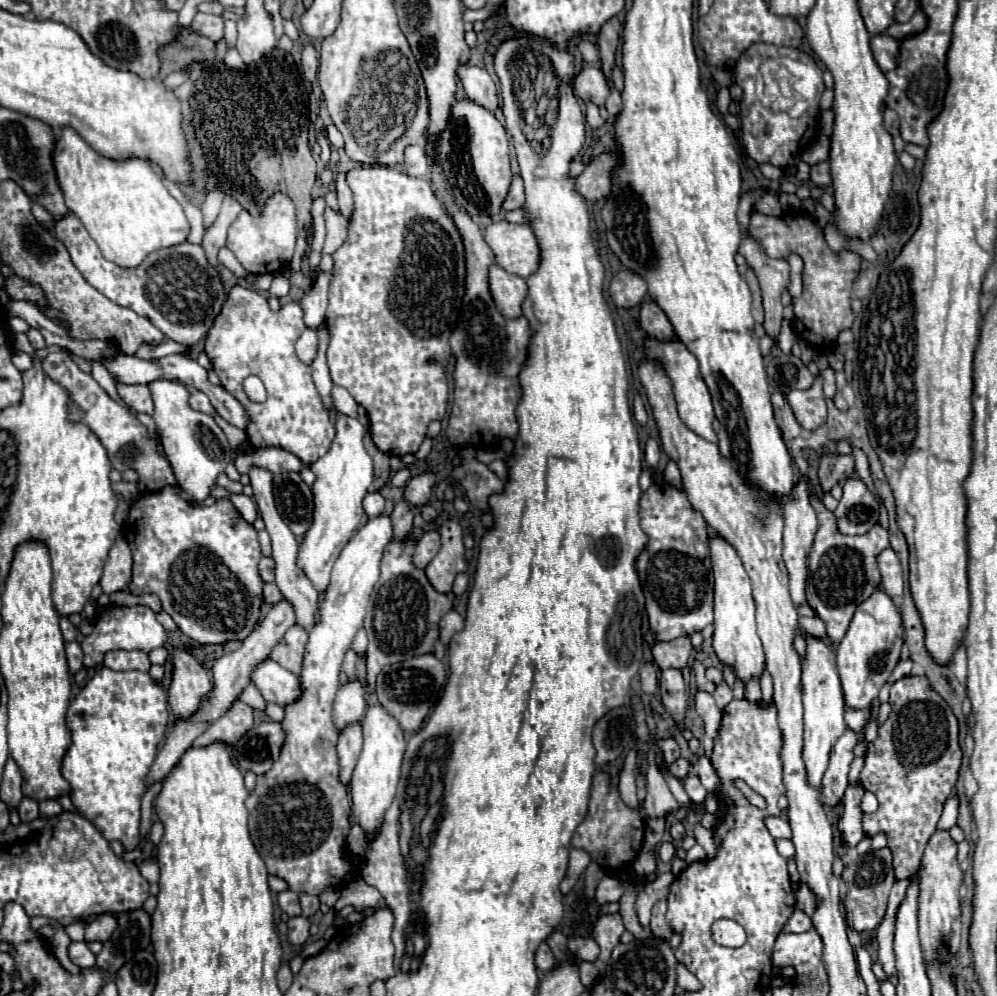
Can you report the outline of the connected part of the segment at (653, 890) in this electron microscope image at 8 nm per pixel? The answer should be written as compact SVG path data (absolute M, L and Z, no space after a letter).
M665 873L665 875L659 875L655 881L649 881L645 883L645 887L639 891L637 895L637 903L635 903L635 909L637 909L637 915L639 915L639 923L649 929L649 917L651 917L651 907L655 901L659 899L667 899L669 895L669 885L673 883L673 873Z

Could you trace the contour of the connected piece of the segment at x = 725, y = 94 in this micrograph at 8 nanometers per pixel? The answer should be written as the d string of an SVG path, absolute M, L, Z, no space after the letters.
M726 87L721 88L717 94L716 104L719 112L722 113L722 115L728 113L730 103L731 103L731 96L729 89Z

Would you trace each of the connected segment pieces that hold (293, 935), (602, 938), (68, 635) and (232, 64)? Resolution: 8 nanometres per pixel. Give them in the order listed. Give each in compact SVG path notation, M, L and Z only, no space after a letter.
M299 915L299 917L291 917L289 923L289 943L293 945L303 945L307 939L309 939L309 919Z
M605 913L597 919L597 923L593 927L593 939L601 947L601 955L599 955L601 961L605 961L605 963L609 961L611 951L619 943L619 937L621 937L623 931L625 931L625 925L623 925L623 919L621 919L619 913L615 913L615 915Z
M61 617L61 631L63 631L63 639L65 639L65 641L75 641L75 639L79 639L77 627L75 627L67 617Z
M231 47L231 49L227 49L227 53L225 53L225 65L229 67L229 69L241 69L245 63L243 63L243 59L241 59L241 55L237 53L237 49L235 47Z

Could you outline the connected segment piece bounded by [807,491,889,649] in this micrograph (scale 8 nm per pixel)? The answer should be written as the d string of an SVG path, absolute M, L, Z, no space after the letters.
M811 491L811 505L815 507L819 529L815 535L815 543L809 555L809 577L807 577L807 601L811 609L825 621L827 635L833 639L831 649L843 639L849 621L853 619L855 607L871 597L871 593L879 587L881 575L877 567L879 551L889 547L889 535L881 525L871 527L865 535L843 535L837 529L835 515L825 509L821 499Z

